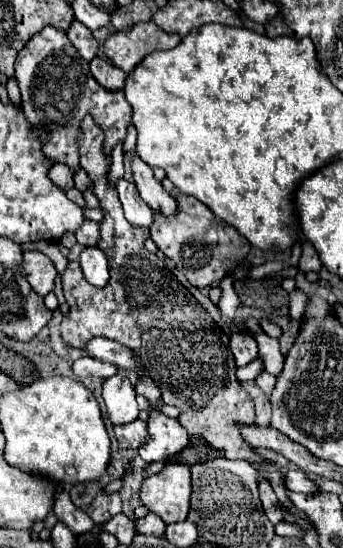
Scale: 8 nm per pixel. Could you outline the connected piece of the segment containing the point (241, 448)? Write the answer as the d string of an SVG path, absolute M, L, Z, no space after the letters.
M85 115L79 127L81 137L77 139L77 145L81 151L81 169L93 181L93 193L105 213L99 227L101 237L97 247L107 255L111 277L109 283L99 289L85 281L77 261L67 265L61 281L63 295L71 311L61 321L63 341L83 351L83 345L89 339L107 337L137 351L145 369L161 389L161 399L181 411L179 423L189 431L189 435L203 437L213 449L223 451L227 459L249 461L257 469L257 481L269 481L281 505L285 505L291 513L301 515L289 501L283 471L273 461L261 459L241 437L239 425L255 423L255 405L235 375L229 335L209 317L203 305L183 285L179 285L173 273L163 267L163 261L145 249L143 243L149 237L149 229L131 225L125 219L117 191L107 179L111 171L111 157L105 155L105 135L101 127L91 115Z

